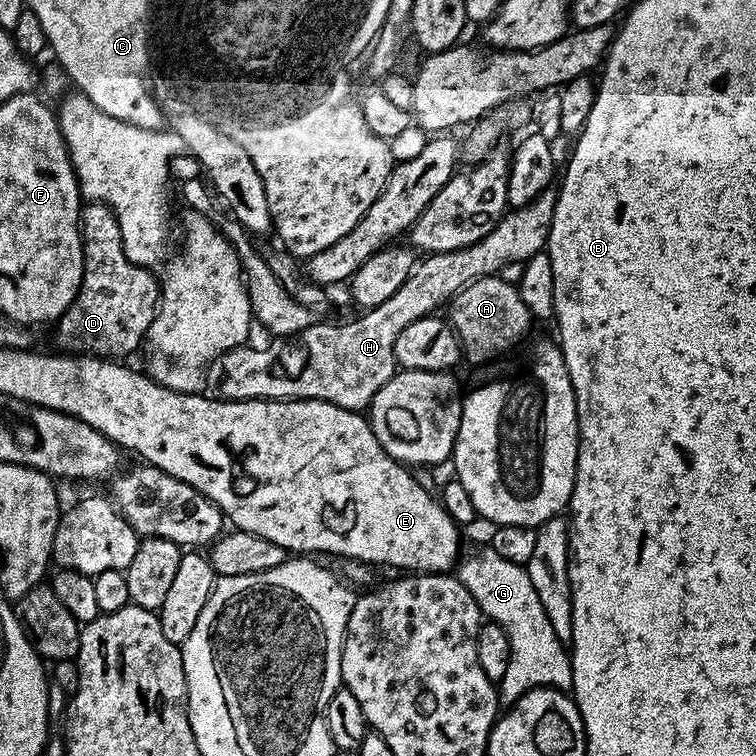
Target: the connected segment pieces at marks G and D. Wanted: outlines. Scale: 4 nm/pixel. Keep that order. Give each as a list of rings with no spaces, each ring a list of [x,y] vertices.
[[[491,546],[467,556],[458,564],[462,586],[470,590],[481,617],[502,626],[506,638],[510,638],[510,666],[506,666],[506,674],[498,682],[499,699],[511,706],[522,694],[535,688],[571,689],[572,657],[565,641],[554,634],[554,626],[550,626],[550,618],[546,618],[546,610],[542,610],[538,590],[534,590],[534,582],[530,582],[527,567],[506,562],[506,558],[494,554]]]
[[[88,202],[85,203],[83,207],[81,207],[80,241],[82,242],[82,246],[84,247],[84,277],[82,278],[82,282],[80,283],[79,294],[77,294],[72,305],[68,307],[67,312],[65,312],[58,321],[58,327],[60,327],[60,329],[57,330],[56,336],[58,339],[61,340],[62,343],[69,344],[69,346],[72,347],[69,349],[72,350],[83,350],[85,353],[99,354],[101,357],[104,358],[128,358],[124,356],[130,355],[131,352],[134,351],[140,343],[142,345],[145,343],[148,334],[148,328],[154,322],[154,318],[156,317],[156,313],[160,306],[160,297],[162,295],[161,281],[158,279],[157,273],[155,271],[143,268],[140,264],[130,262],[130,258],[126,258],[126,254],[124,253],[124,243],[122,242],[122,238],[120,237],[120,224],[118,221],[116,221],[116,216],[114,215],[114,213],[112,213],[112,209],[109,208],[106,204]]]

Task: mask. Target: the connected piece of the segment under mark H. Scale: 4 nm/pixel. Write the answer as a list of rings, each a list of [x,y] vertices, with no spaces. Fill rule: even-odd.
[[[552,190],[543,192],[538,198],[534,198],[534,202],[505,211],[502,219],[494,226],[494,230],[490,230],[490,234],[486,234],[486,238],[482,238],[477,244],[453,252],[434,252],[425,255],[412,269],[412,275],[398,291],[390,294],[390,298],[386,298],[382,306],[361,311],[357,320],[348,320],[344,325],[313,322],[299,333],[300,344],[296,338],[276,338],[271,341],[273,344],[268,344],[265,348],[241,346],[223,352],[218,361],[219,395],[225,400],[325,400],[351,412],[367,409],[372,403],[374,394],[378,394],[382,386],[389,384],[398,371],[394,358],[394,342],[398,334],[402,334],[402,330],[410,326],[410,322],[418,322],[418,318],[431,316],[437,310],[443,309],[466,285],[481,280],[483,276],[499,274],[507,263],[519,260],[527,262],[532,256],[545,251],[555,205],[556,192]]]

